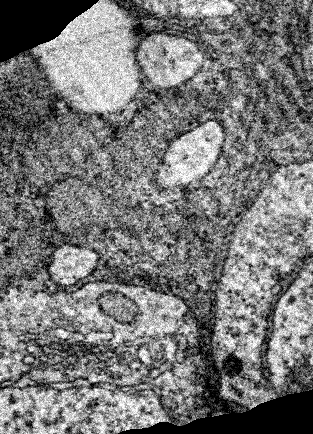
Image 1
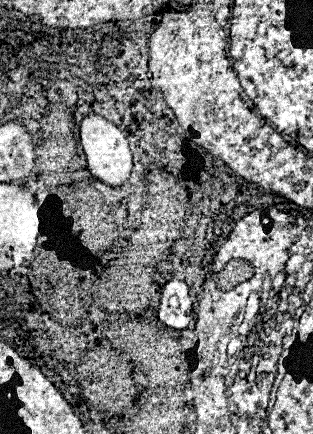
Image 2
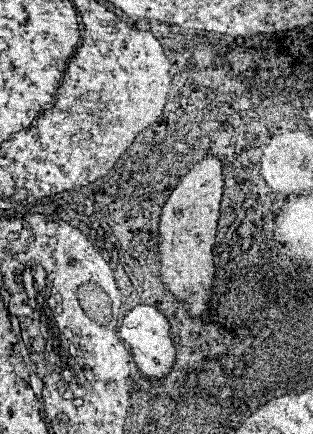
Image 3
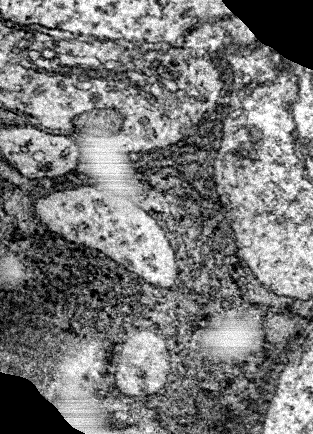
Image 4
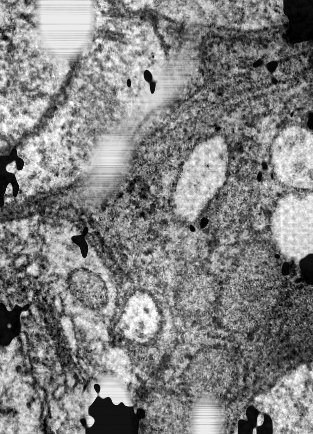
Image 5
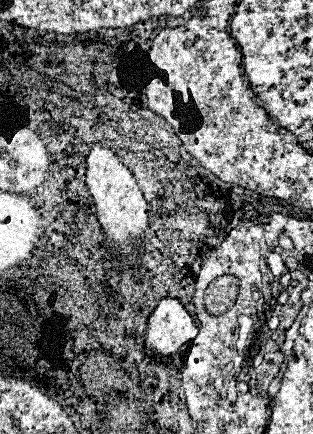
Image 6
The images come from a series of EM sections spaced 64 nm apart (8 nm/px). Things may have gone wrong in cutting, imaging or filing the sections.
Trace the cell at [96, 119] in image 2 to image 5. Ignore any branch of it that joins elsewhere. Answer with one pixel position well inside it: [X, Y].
[205, 172]

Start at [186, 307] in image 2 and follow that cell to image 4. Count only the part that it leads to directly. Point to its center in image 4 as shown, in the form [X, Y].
[34, 154]

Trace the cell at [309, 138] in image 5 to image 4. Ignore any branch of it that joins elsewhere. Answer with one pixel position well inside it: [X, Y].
[143, 366]

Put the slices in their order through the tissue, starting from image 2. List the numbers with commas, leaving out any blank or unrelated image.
2, 1, 5, 6, 3, 4

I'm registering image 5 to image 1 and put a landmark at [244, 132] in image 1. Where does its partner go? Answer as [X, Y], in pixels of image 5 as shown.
[209, 106]

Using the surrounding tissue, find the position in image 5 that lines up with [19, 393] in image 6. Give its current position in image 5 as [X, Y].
[293, 393]

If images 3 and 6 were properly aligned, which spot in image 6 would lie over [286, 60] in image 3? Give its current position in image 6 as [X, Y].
[26, 60]

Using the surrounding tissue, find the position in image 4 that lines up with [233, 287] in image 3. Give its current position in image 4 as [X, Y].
[60, 254]

